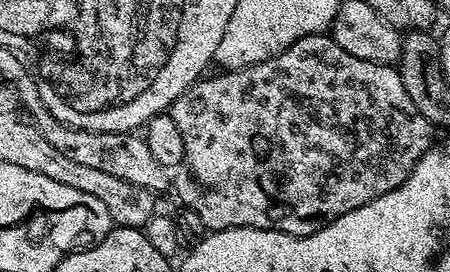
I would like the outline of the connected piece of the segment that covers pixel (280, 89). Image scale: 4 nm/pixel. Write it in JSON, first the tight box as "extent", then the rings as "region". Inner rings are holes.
{"extent":[170,33,434,237],"region":[[[315,33],[309,37],[298,39],[286,51],[266,59],[262,63],[254,63],[245,69],[230,69],[217,72],[217,77],[211,75],[195,81],[187,91],[178,95],[178,99],[170,107],[170,114],[182,135],[185,154],[180,165],[174,169],[174,189],[176,197],[183,208],[194,211],[198,219],[202,219],[205,230],[218,229],[277,229],[280,233],[289,233],[295,237],[305,237],[316,233],[324,225],[334,219],[386,195],[397,189],[414,171],[416,164],[426,155],[434,144],[432,132],[434,126],[427,121],[414,107],[410,95],[406,95],[406,87],[402,87],[399,68],[392,65],[379,65],[366,59],[357,59],[350,51],[342,51],[338,43],[334,43],[331,35]]]}

